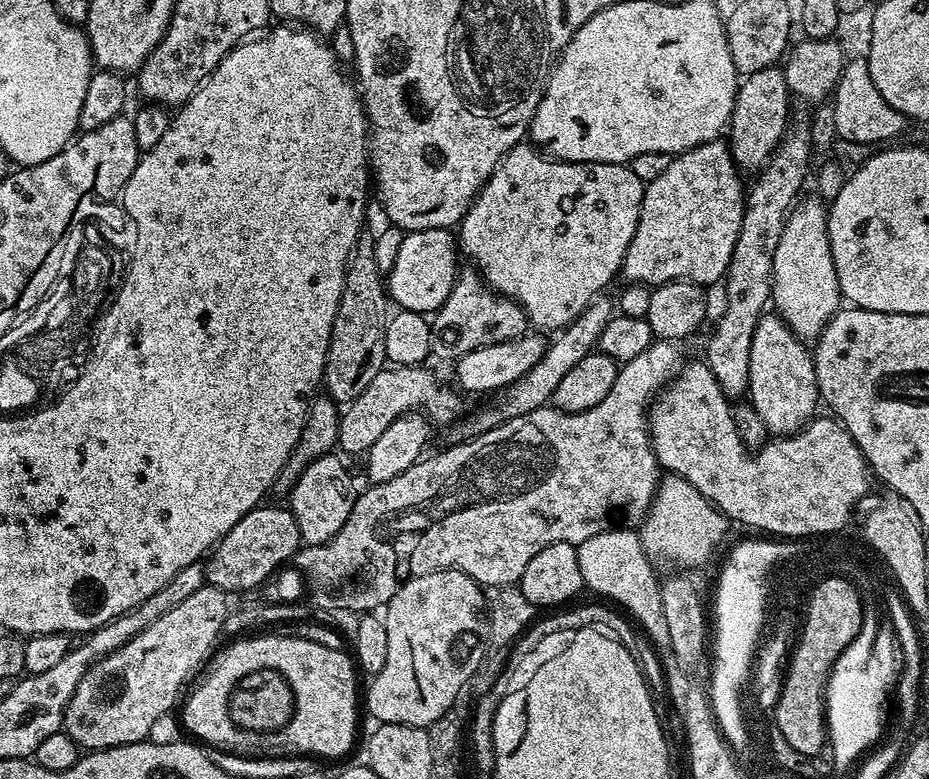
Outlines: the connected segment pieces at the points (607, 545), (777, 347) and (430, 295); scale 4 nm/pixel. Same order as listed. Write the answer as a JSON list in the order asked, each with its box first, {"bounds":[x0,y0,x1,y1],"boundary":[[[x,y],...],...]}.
[{"bounds":[576,531,671,650],"boundary":[[[593,531],[592,536],[583,540],[576,550],[585,589],[589,593],[597,592],[598,595],[605,596],[605,601],[619,606],[640,628],[642,626],[648,631],[647,639],[657,649],[668,650],[671,642],[666,628],[666,616],[663,614],[662,584],[660,580],[656,581],[656,572],[652,569],[653,563],[644,553],[644,546],[640,543],[639,535],[635,531],[600,531]]]},{"bounds":[747,315,822,438],"boundary":[[[762,315],[753,332],[747,395],[769,433],[773,437],[783,438],[808,427],[817,415],[816,399],[821,399],[822,393],[816,384],[813,353],[804,349],[805,341],[795,336],[779,315],[771,315]]]},{"bounds":[386,228,458,314],"boundary":[[[425,228],[423,230],[412,230],[407,233],[404,237],[404,241],[402,242],[402,246],[398,250],[398,258],[394,262],[394,266],[392,267],[392,271],[387,273],[386,276],[386,288],[390,293],[391,299],[393,301],[396,300],[400,303],[399,307],[403,309],[405,312],[418,312],[421,314],[432,314],[435,313],[437,309],[440,309],[441,306],[446,302],[448,296],[453,295],[454,289],[452,288],[456,284],[456,244],[458,248],[458,240],[452,237],[453,233],[449,231],[447,228]]]}]

